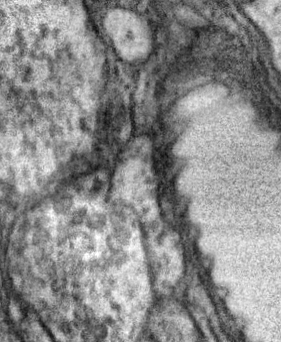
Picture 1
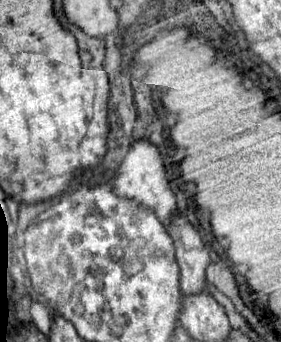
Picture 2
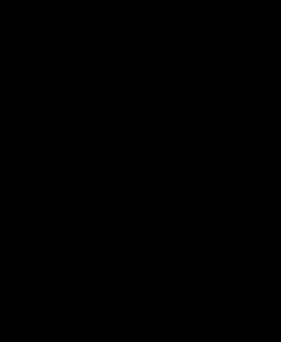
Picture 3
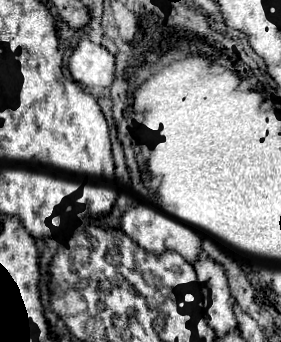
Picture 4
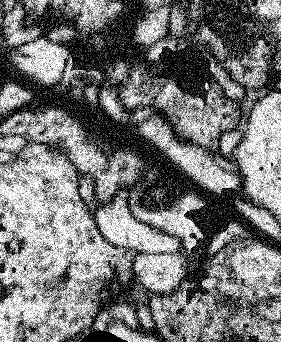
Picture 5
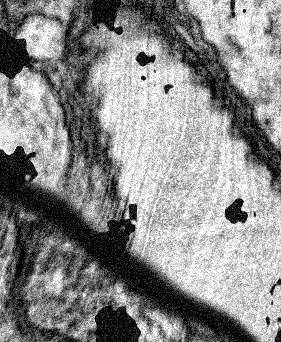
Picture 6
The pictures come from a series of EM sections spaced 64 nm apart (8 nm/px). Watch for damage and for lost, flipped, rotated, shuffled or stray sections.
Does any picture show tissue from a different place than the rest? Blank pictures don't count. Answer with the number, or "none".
5

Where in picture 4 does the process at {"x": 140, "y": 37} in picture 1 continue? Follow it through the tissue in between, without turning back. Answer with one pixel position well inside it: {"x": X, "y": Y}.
{"x": 91, "y": 65}

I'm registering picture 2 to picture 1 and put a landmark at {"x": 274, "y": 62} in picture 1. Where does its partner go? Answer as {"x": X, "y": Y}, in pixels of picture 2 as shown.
{"x": 243, "y": 24}

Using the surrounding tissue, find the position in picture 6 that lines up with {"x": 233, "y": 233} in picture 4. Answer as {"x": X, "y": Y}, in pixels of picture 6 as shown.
{"x": 162, "y": 223}

